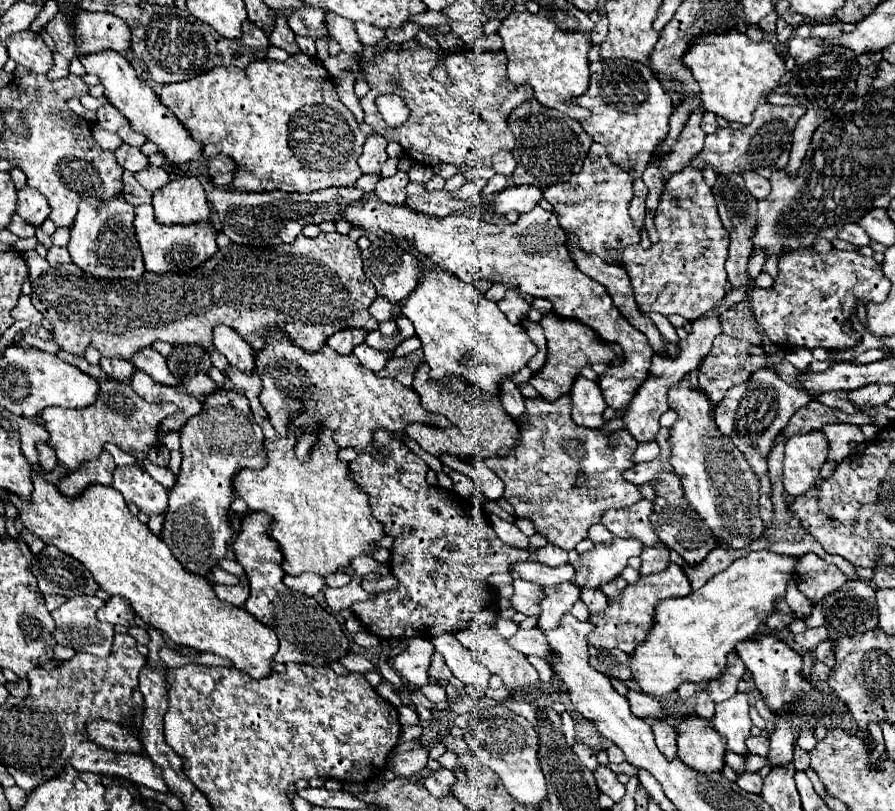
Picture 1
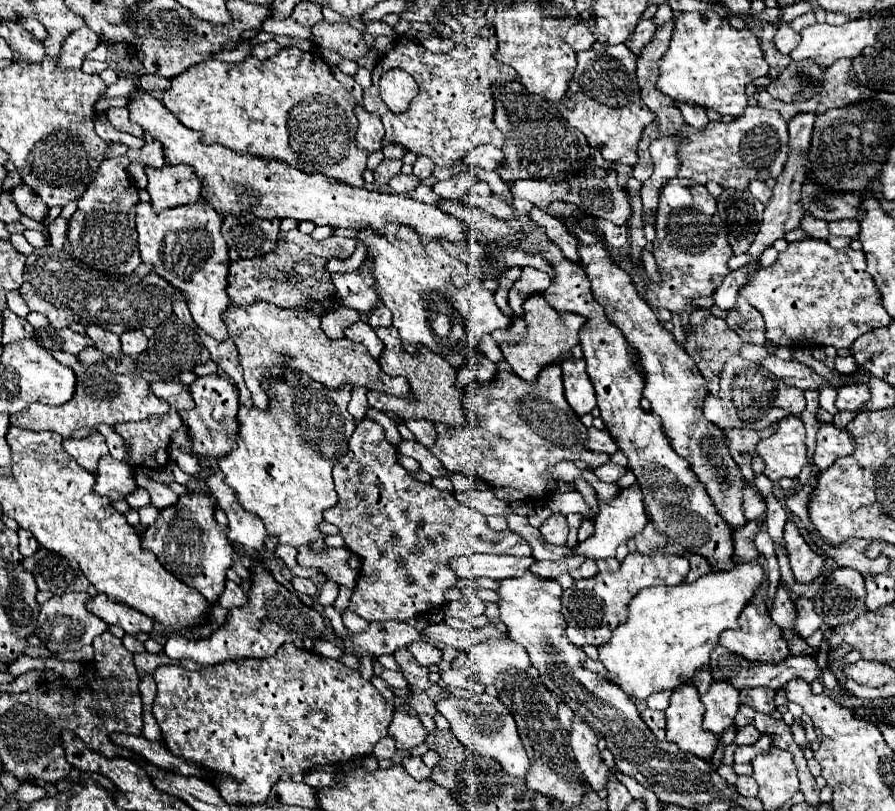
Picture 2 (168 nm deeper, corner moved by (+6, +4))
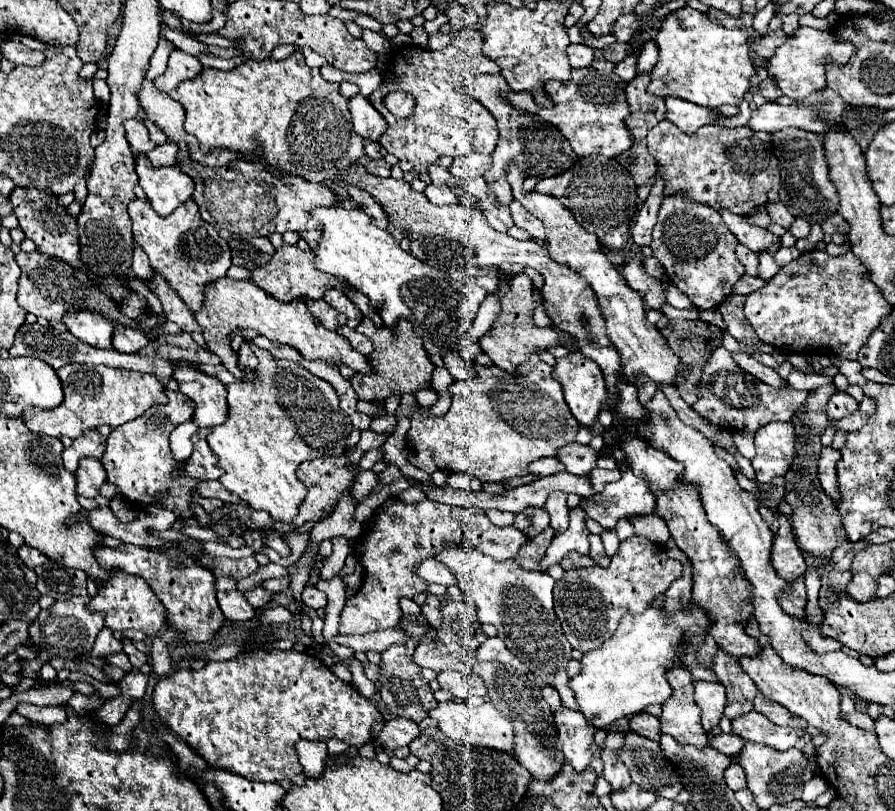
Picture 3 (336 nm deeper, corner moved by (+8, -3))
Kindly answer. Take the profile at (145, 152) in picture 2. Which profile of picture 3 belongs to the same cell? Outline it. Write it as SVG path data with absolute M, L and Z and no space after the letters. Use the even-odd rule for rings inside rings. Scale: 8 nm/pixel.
M164 144L156 146L152 152L148 152L148 158L154 166L178 166L178 144Z

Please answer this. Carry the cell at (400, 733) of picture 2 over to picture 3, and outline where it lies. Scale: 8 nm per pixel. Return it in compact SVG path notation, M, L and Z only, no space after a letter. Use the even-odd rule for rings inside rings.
M390 718L380 732L380 740L386 750L408 746L416 736L420 736L420 728L408 718Z

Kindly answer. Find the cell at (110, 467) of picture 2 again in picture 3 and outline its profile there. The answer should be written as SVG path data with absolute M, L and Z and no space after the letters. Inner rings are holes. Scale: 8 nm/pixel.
M84 458L80 460L76 476L76 492L84 498L96 498L98 488L106 482L106 472L102 468L102 462L96 458Z

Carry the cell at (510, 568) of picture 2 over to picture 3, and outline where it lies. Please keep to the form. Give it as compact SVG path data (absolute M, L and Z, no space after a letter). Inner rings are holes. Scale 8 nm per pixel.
M432 558L418 562L414 566L414 574L426 582L436 582L442 586L456 584L456 576L448 574L448 568L444 568L444 564L436 564L436 560L432 560Z

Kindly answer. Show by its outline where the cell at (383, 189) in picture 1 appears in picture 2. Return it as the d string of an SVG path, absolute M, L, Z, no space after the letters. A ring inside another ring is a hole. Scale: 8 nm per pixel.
M384 159L376 169L374 169L374 179L378 185L388 185L392 177L400 175L400 169L402 169L402 161L400 159Z

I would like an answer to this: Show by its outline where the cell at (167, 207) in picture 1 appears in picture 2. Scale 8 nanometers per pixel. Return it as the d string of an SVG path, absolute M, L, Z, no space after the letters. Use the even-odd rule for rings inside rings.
M164 165L162 169L148 167L146 175L146 191L150 193L150 201L156 213L200 199L202 183L188 165Z

